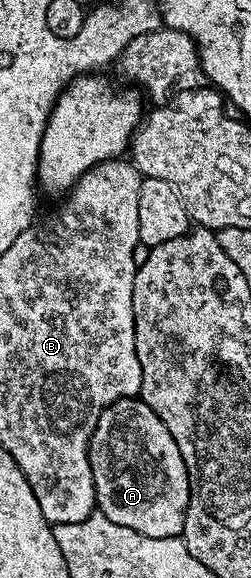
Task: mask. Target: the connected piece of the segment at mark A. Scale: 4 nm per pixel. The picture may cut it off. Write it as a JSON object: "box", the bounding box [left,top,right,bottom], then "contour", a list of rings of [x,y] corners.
{"box":[90,397,190,539],"contour":[[[141,397],[121,399],[100,413],[100,421],[96,421],[96,429],[90,438],[90,464],[96,489],[94,501],[97,510],[106,515],[108,521],[116,521],[116,525],[144,533],[144,537],[177,539],[181,536],[190,500],[186,462],[164,421],[156,417],[156,413]]]}

